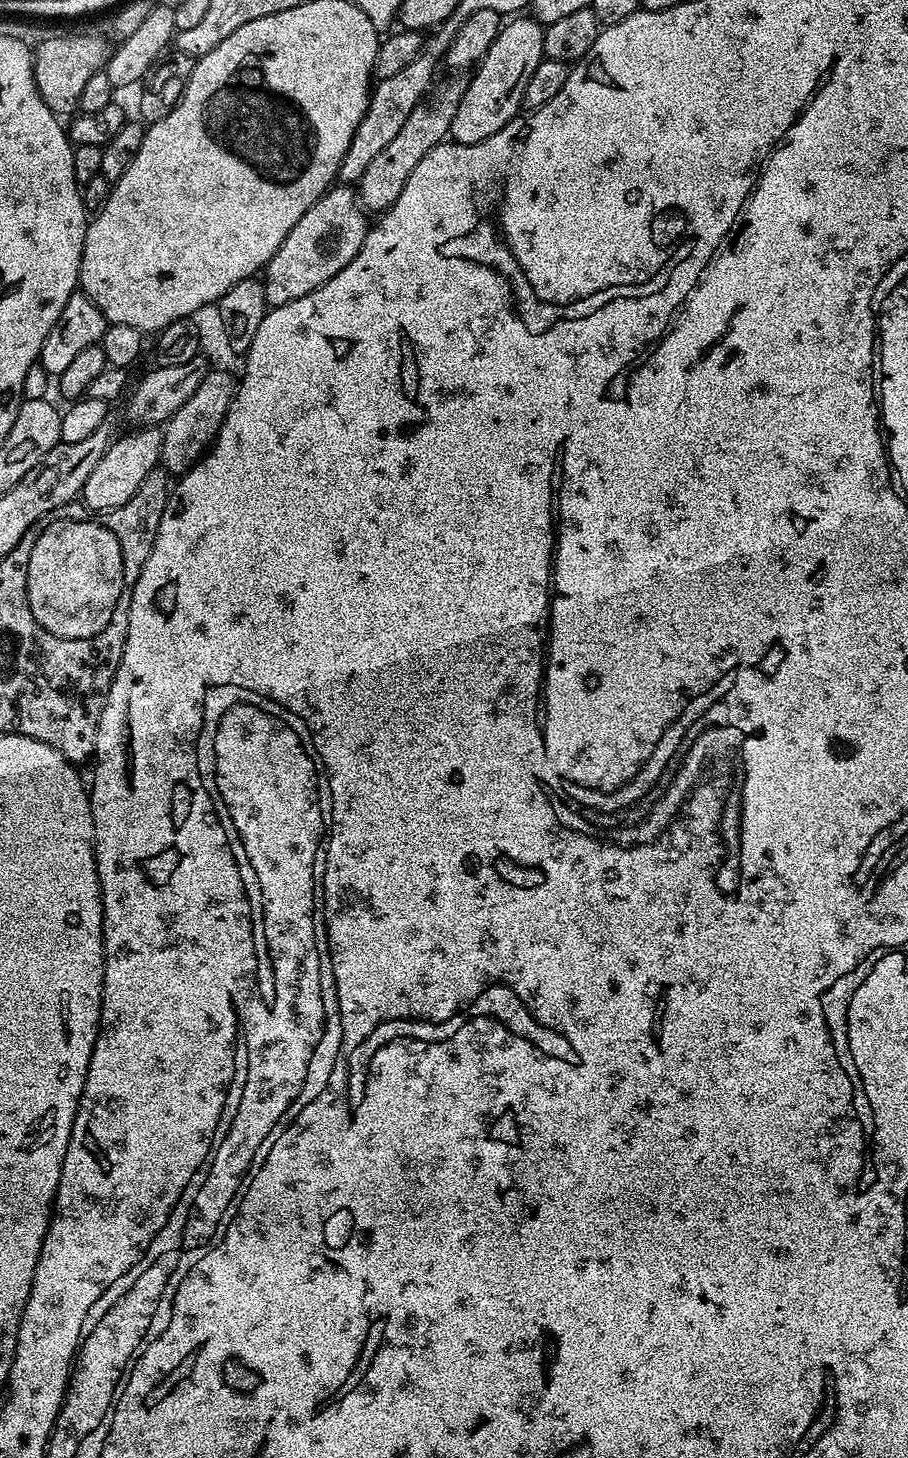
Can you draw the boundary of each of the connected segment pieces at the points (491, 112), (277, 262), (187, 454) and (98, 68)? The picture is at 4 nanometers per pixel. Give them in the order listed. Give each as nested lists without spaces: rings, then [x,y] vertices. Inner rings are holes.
[[[520,14],[509,20],[512,21],[509,24],[507,21],[501,27],[483,60],[475,65],[462,94],[462,102],[458,102],[458,111],[454,114],[450,133],[455,143],[482,142],[490,138],[490,134],[498,134],[498,130],[502,130],[511,120],[516,119],[524,102],[526,82],[530,82],[530,74],[534,74],[541,60],[545,59],[545,25],[539,24],[528,14]]]
[[[333,186],[294,222],[294,230],[286,234],[282,246],[262,269],[264,293],[271,307],[294,302],[316,288],[321,288],[338,270],[350,266],[350,262],[362,250],[362,242],[370,227],[370,220],[357,193],[348,186]]]
[[[209,371],[198,386],[198,390],[194,390],[194,394],[190,394],[190,398],[186,398],[182,407],[163,425],[164,441],[162,442],[160,464],[169,473],[187,472],[211,448],[212,443],[216,441],[216,436],[220,433],[222,422],[226,418],[226,410],[230,410],[230,402],[236,395],[236,385],[237,381],[234,376],[232,380],[230,373]]]
[[[84,32],[77,36],[48,36],[40,45],[35,45],[32,54],[34,82],[46,106],[61,118],[67,117],[67,112],[75,113],[86,82],[102,71],[109,55],[110,44],[100,36],[87,36]]]

